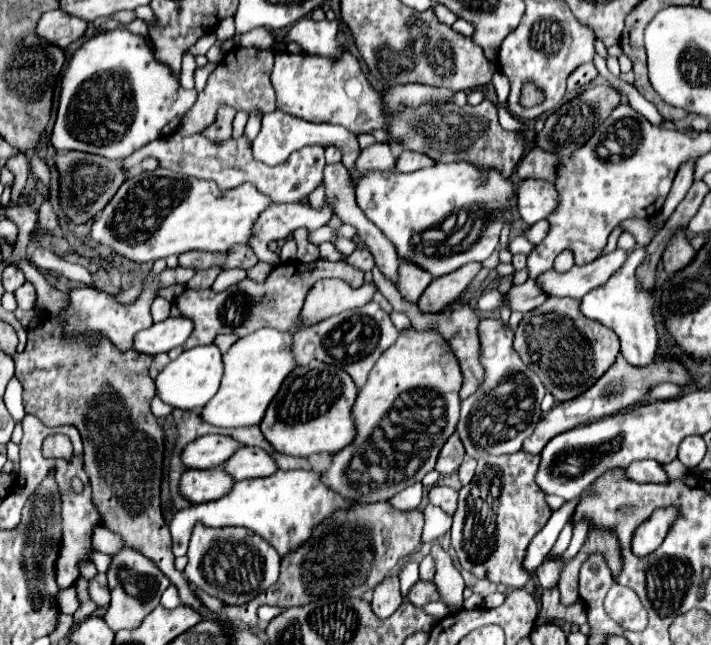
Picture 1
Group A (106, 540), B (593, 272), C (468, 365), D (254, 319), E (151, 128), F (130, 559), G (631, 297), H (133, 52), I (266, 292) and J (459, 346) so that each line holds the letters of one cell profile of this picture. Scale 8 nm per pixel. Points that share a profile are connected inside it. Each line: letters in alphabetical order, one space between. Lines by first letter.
A
B
C J
D I
E H
F
G

